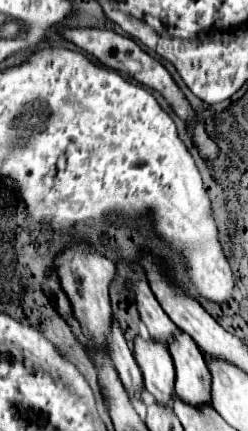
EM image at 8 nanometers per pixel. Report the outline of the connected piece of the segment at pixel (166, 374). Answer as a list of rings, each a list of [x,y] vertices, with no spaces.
[[[137,336],[133,342],[133,354],[143,372],[145,388],[155,396],[157,402],[169,404],[175,396],[175,368],[167,346],[161,346],[161,342],[155,342],[155,338]]]

